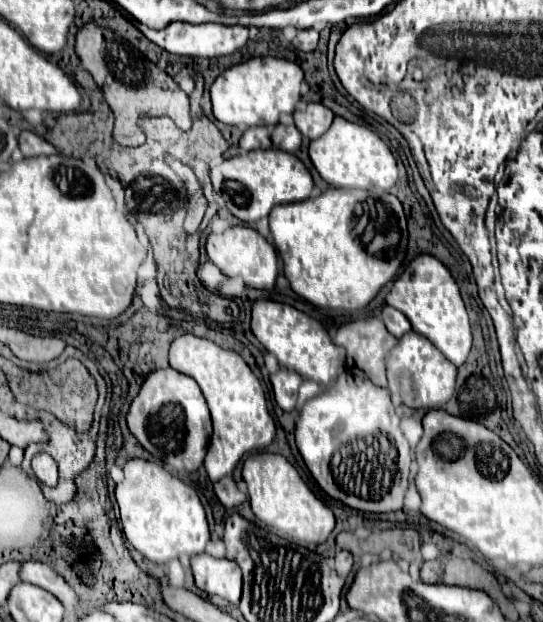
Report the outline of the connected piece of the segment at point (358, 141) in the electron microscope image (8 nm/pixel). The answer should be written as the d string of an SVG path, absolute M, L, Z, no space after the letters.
M336 117L332 127L310 143L310 159L320 177L332 187L340 189L370 189L378 187L390 191L398 181L398 165L386 143L370 129Z

